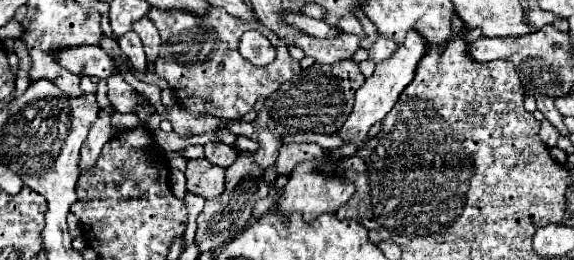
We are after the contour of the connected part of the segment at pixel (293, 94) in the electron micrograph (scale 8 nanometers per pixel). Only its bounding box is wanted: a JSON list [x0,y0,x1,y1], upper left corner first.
[229,59,365,169]

